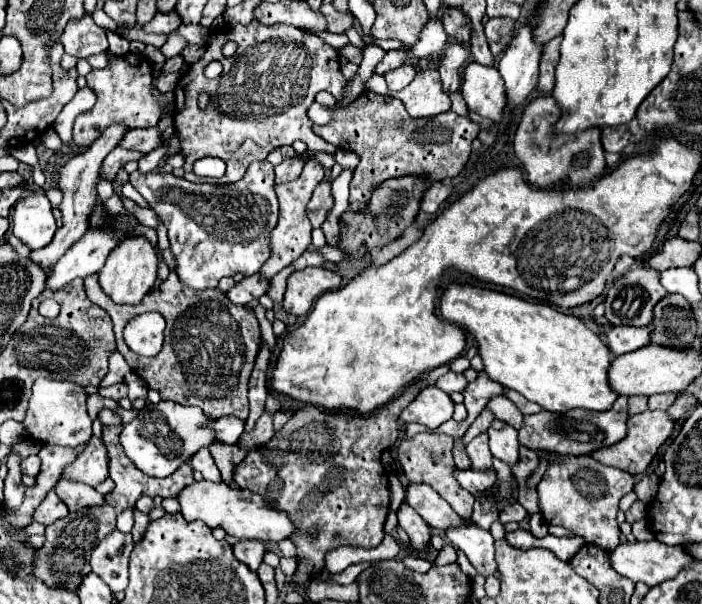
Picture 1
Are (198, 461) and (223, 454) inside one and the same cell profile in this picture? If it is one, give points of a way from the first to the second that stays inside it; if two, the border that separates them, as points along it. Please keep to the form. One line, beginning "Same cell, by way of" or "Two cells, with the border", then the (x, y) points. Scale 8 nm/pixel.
Two cells, with the border (209, 448), (209, 451), (211, 452), (211, 455), (213, 456), (213, 459), (215, 460), (215, 463), (217, 464), (219, 471), (221, 472), (222, 482)

